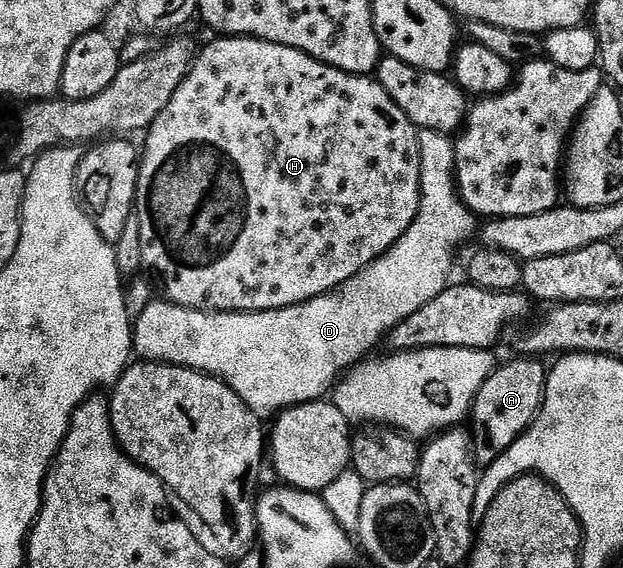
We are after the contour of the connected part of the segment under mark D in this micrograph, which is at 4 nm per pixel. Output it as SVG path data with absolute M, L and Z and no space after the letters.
M419 129L417 146L420 148L421 204L414 222L405 230L404 236L400 236L400 240L388 248L388 252L349 278L343 286L328 294L321 294L319 298L301 302L299 306L243 314L233 310L197 310L165 300L150 302L139 314L137 311L133 319L133 353L143 362L183 366L220 380L232 388L232 392L236 392L247 408L262 420L277 416L291 406L303 406L325 399L339 379L359 365L371 353L369 350L396 328L396 324L408 320L412 312L420 312L428 300L436 300L436 296L440 296L440 292L451 285L454 249L465 238L477 235L477 215L463 205L457 193L454 142L435 130Z

